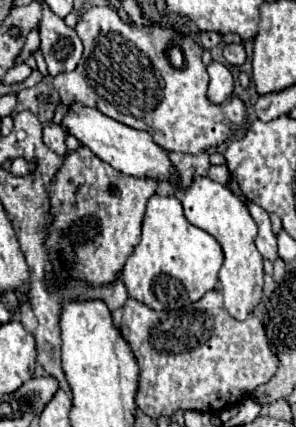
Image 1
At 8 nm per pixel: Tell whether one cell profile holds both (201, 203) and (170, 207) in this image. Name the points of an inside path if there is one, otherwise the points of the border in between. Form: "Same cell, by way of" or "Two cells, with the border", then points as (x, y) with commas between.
Two cells, with the border (180, 200), (186, 220), (190, 224), (198, 226), (198, 228), (211, 234), (222, 247), (224, 263), (219, 271), (219, 281)

